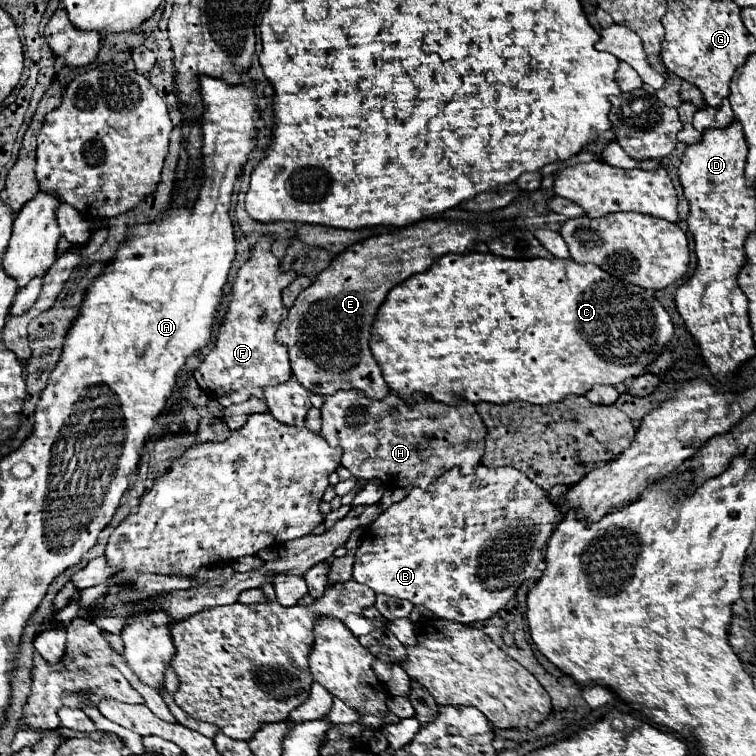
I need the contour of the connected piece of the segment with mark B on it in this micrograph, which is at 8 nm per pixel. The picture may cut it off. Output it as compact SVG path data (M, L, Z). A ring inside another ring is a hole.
M479 465L473 475L461 475L453 467L429 491L415 487L403 501L393 503L379 515L373 535L365 537L355 553L353 579L371 587L375 593L423 605L441 619L459 623L485 621L501 611L515 597L519 585L533 575L537 563L543 559L541 547L551 537L557 517L559 511L547 493L513 467L493 469Z

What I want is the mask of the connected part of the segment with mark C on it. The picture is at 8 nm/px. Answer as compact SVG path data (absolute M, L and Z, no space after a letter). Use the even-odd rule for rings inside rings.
M449 253L443 257L437 257L433 265L425 273L411 275L397 287L393 287L383 301L383 305L377 311L377 319L373 321L371 331L371 353L377 359L381 373L385 377L385 383L389 389L393 389L401 399L411 401L411 395L421 393L425 399L433 399L447 405L457 405L461 399L471 403L495 403L505 405L511 401L527 401L535 405L549 405L563 401L569 395L585 395L593 385L605 383L613 387L621 387L625 379L643 375L643 369L649 367L659 353L663 351L663 345L673 335L673 323L663 305L645 289L625 283L613 275L607 275L603 269L595 267L593 263L577 263L573 259L527 259L527 261L515 261L515 259L501 259L493 253Z

